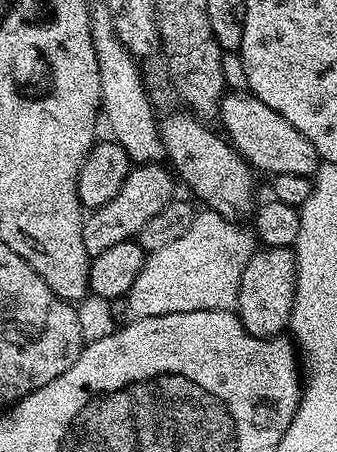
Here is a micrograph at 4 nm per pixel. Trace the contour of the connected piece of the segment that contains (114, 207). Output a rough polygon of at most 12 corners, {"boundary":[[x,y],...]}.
{"boundary":[[160,162],[129,167],[122,190],[85,215],[89,257],[139,237],[174,198]]}

